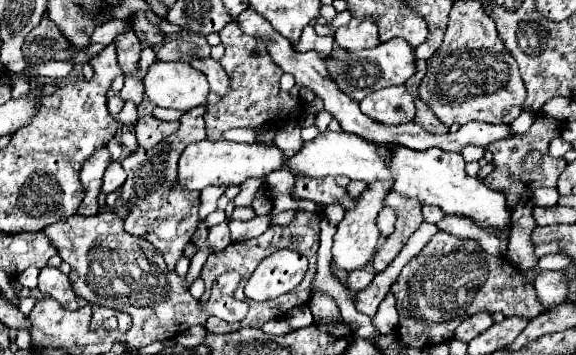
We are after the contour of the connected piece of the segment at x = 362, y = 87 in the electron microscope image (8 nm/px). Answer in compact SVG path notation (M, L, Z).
M393 38L385 44L367 50L333 48L331 54L325 58L325 66L339 90L355 98L355 102L361 102L367 96L367 92L375 92L393 84L405 84L407 78L415 74L415 56L413 48L407 42L403 42L401 38Z

